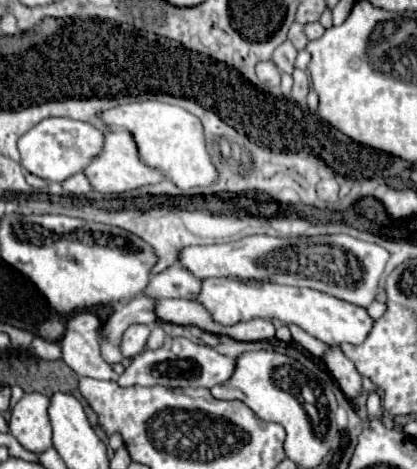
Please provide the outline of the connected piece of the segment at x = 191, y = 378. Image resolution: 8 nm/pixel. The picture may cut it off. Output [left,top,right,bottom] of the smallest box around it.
[119,337,235,389]

